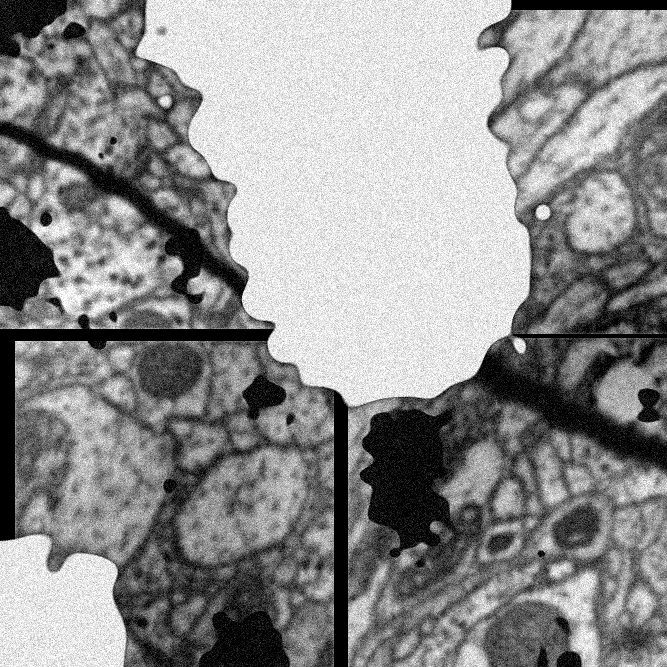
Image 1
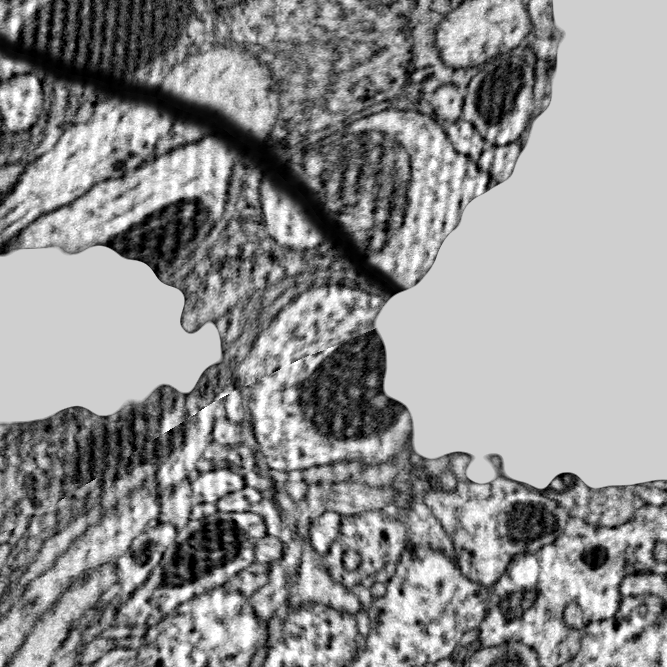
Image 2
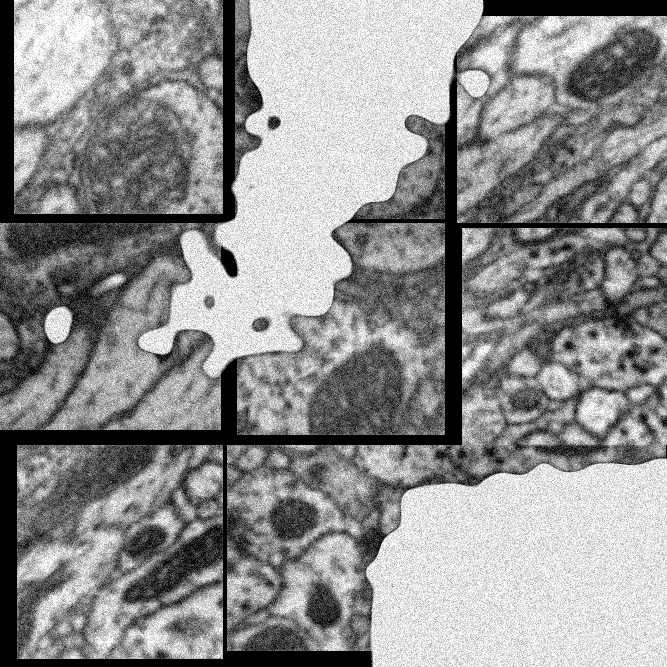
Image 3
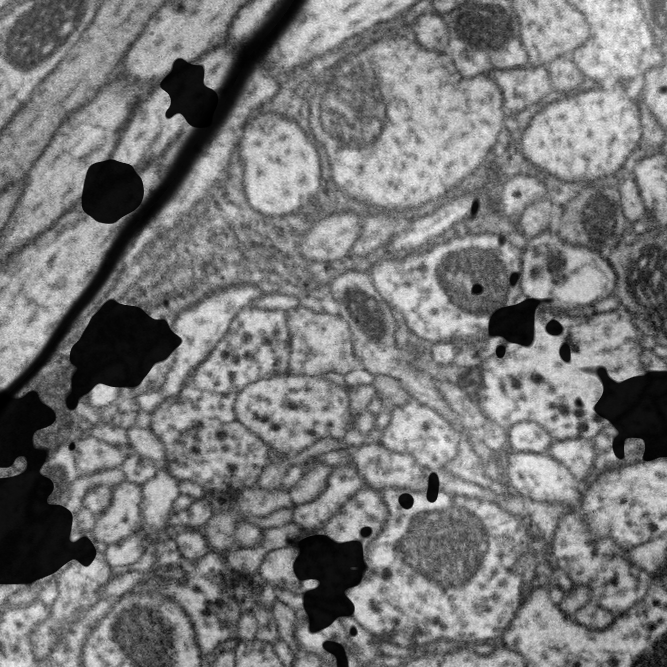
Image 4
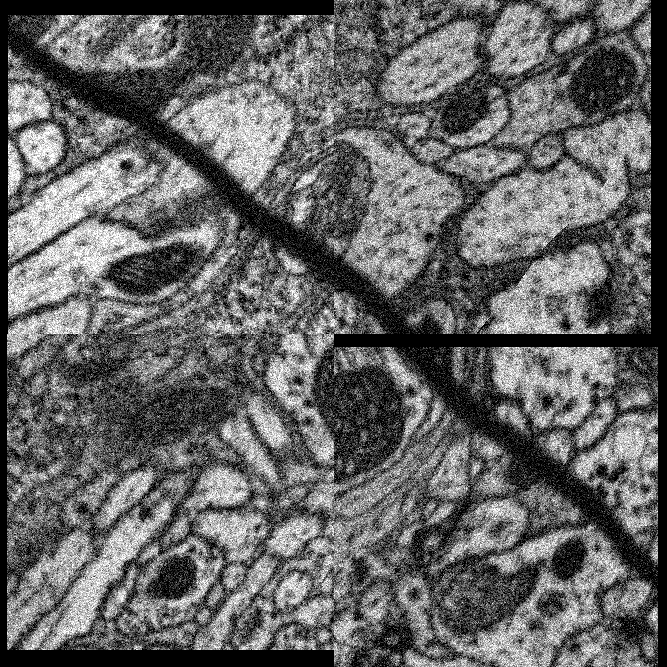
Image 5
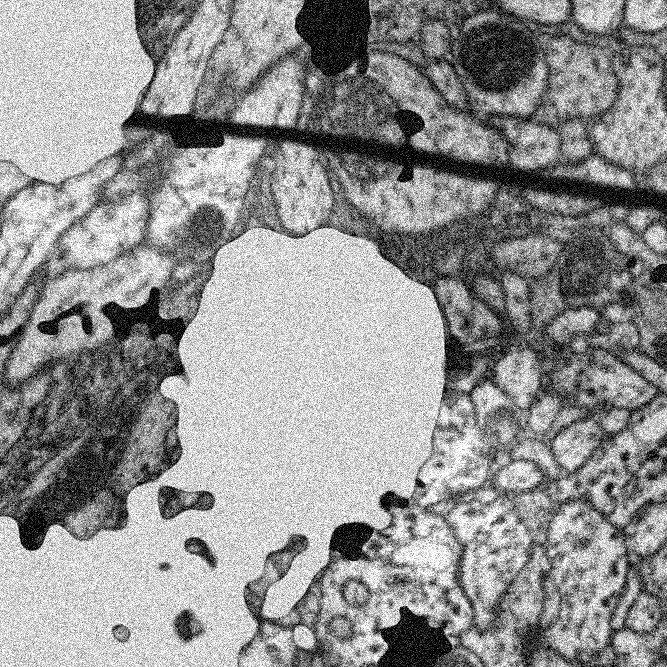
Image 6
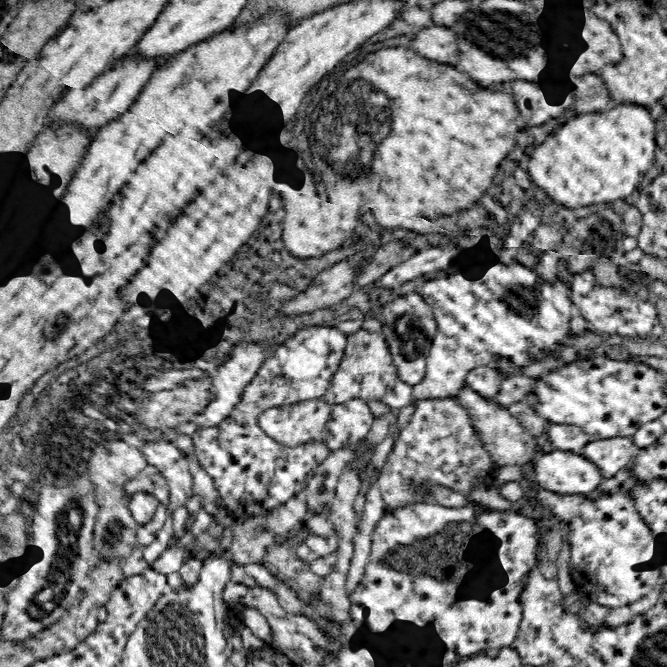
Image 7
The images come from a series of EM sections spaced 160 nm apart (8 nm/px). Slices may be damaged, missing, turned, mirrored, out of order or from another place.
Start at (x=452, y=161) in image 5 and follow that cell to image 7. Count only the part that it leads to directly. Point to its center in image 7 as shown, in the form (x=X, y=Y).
(x=539, y=102)

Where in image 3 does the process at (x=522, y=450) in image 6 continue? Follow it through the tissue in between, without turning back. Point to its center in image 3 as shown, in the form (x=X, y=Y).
(x=581, y=442)

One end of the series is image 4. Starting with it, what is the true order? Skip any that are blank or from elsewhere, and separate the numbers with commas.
4, 7, 1, 6, 3, 2, 5

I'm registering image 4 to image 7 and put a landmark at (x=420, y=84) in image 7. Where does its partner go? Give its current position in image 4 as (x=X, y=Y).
(x=421, y=83)

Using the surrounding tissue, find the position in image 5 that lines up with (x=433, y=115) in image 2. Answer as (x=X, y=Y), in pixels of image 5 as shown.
(x=395, y=126)

